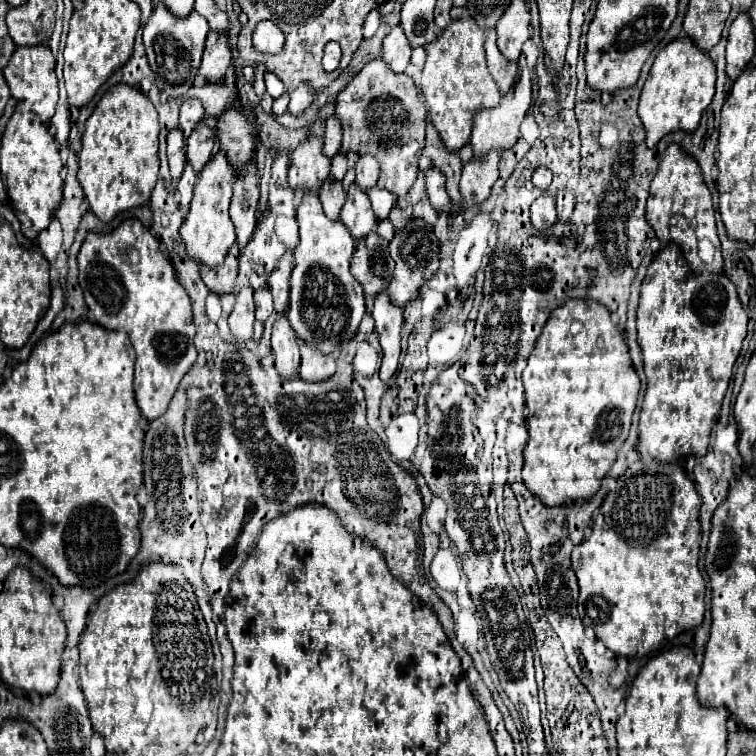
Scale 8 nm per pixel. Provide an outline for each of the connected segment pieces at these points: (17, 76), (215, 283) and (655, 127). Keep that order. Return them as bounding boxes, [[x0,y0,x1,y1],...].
[[4,47,58,121],[200,251,238,295],[638,39,716,147]]

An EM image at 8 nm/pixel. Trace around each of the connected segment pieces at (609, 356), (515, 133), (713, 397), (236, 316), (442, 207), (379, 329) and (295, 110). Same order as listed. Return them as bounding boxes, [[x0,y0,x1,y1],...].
[[522,299,640,505],[470,55,532,157],[638,245,746,463],[228,289,254,343],[426,167,450,211],[372,293,402,383],[288,81,318,115]]

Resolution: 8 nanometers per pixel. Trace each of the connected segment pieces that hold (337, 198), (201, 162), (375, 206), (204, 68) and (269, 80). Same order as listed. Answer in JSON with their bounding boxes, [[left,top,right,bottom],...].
[[320,177,346,219],[186,121,214,175],[366,187,396,221],[200,31,232,83],[264,71,286,97]]

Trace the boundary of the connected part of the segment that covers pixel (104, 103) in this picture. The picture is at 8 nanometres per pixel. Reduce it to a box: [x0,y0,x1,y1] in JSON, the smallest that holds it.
[78,83,158,223]

